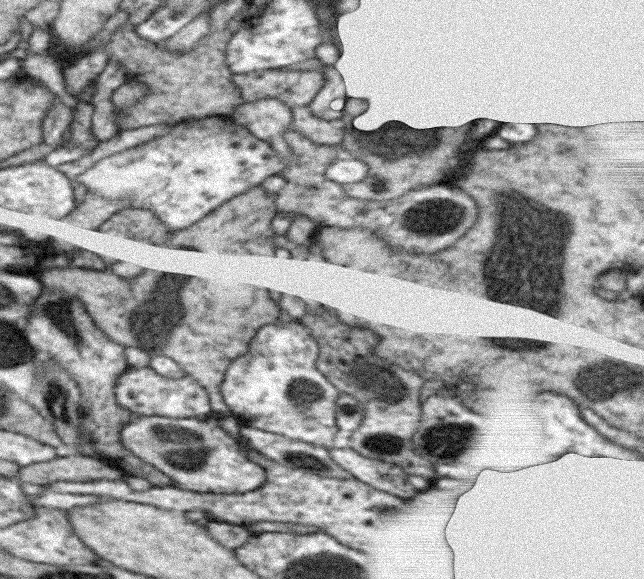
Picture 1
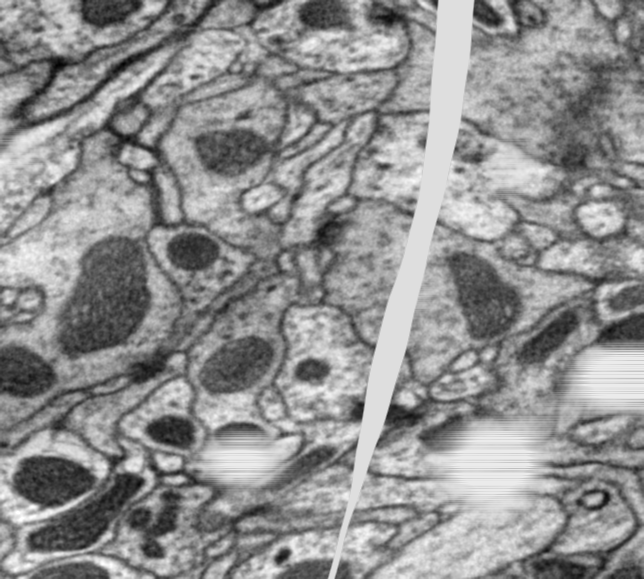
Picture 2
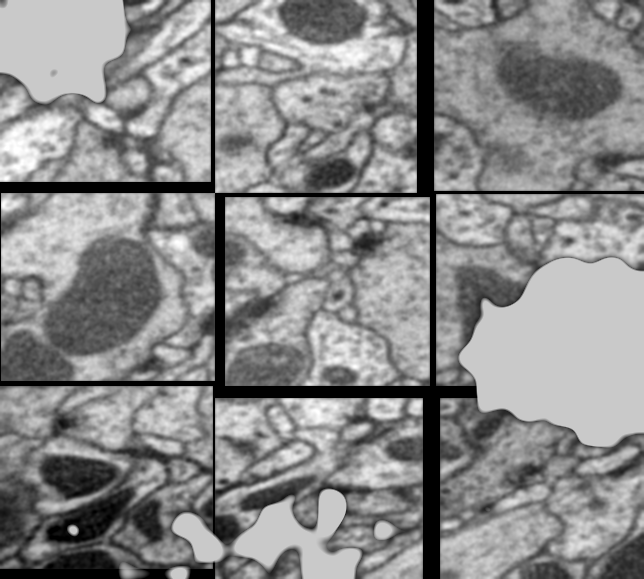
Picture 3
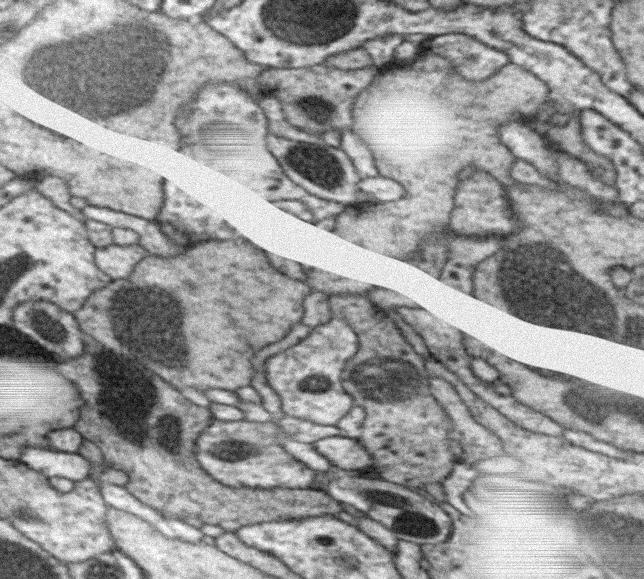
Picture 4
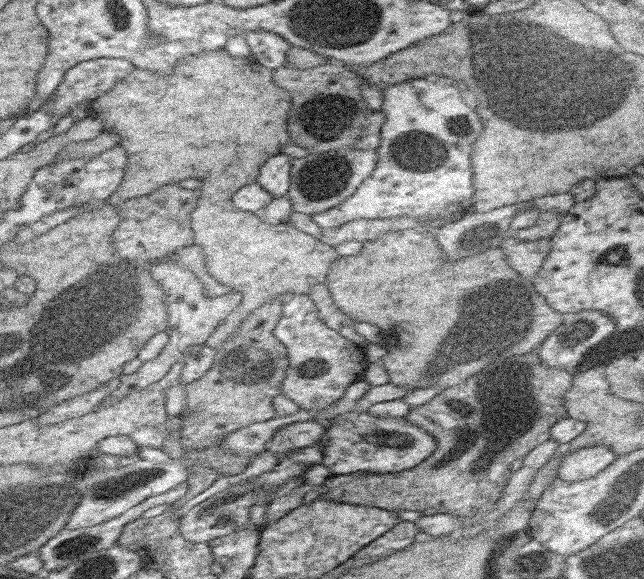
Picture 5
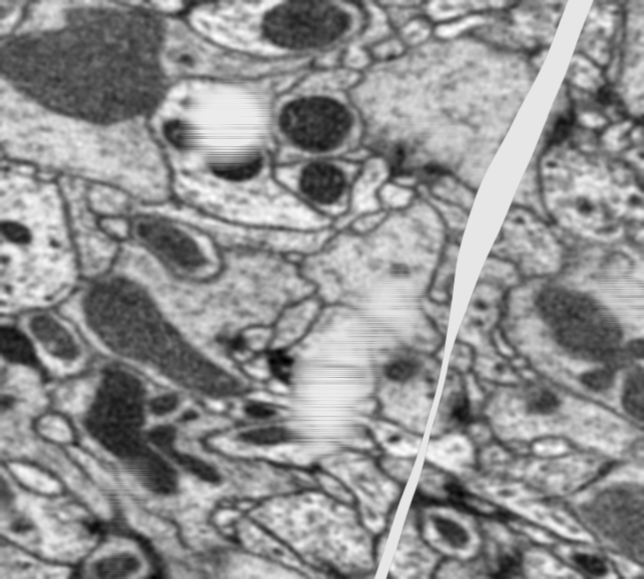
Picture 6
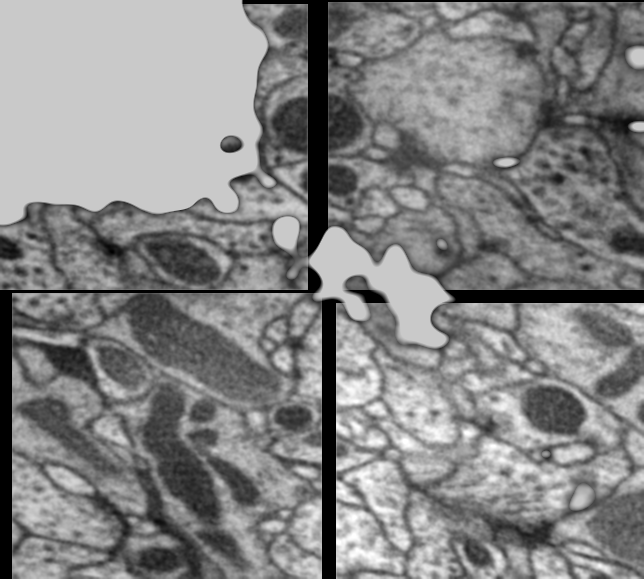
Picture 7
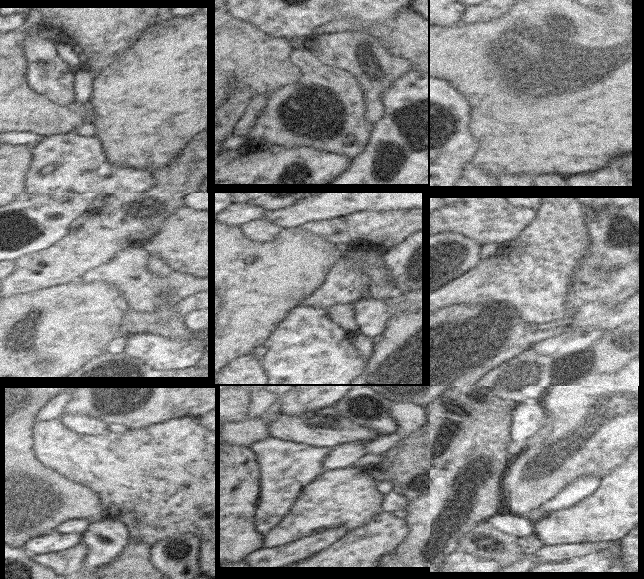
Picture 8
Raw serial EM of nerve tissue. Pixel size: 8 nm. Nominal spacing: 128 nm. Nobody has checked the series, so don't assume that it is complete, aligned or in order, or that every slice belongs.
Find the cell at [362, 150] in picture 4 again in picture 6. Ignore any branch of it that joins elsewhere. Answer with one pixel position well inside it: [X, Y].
[375, 173]

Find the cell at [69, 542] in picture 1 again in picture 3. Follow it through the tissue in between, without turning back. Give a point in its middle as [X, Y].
[606, 513]

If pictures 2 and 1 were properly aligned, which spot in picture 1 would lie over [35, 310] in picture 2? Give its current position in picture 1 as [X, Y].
[612, 289]

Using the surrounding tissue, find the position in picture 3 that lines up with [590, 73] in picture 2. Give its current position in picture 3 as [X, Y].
[579, 65]

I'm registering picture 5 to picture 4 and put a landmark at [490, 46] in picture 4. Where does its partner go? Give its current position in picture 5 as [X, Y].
[158, 58]

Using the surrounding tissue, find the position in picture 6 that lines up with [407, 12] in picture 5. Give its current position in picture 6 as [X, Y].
[227, 16]

